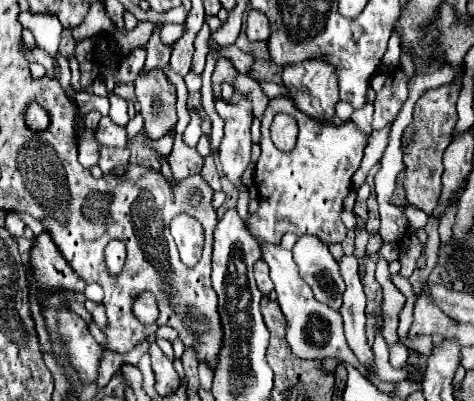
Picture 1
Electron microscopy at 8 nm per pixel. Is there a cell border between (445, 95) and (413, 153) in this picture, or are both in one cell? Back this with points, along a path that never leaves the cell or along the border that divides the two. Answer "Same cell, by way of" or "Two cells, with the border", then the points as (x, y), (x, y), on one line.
Same cell, by way of (426, 120)

